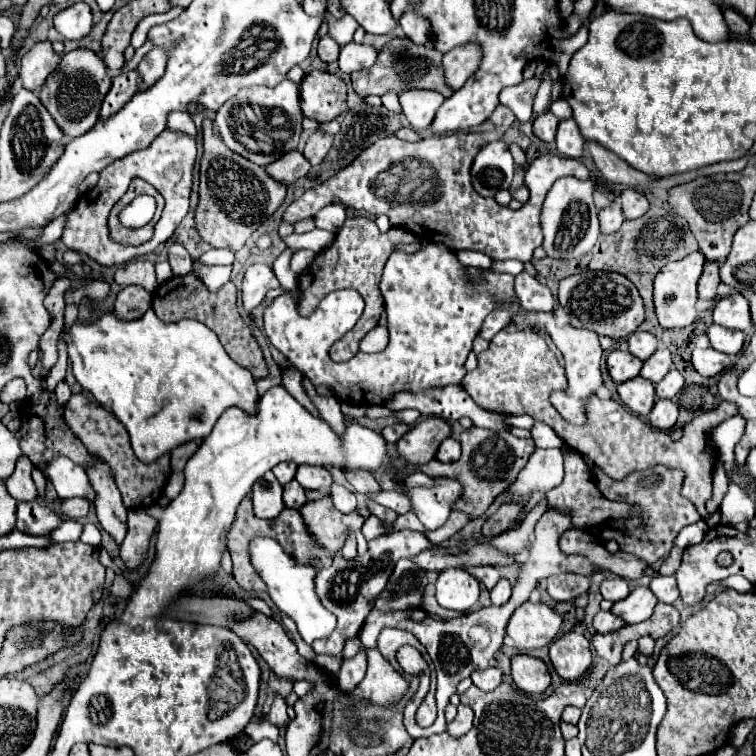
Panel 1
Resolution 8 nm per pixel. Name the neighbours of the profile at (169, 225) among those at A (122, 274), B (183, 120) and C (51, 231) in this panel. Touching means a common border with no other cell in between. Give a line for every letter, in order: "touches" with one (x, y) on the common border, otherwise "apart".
A: touches (129, 260)
B: touches (181, 131)
C: touches (64, 227)

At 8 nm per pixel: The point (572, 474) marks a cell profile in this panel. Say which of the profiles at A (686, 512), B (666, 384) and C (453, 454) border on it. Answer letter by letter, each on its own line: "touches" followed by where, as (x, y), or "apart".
A: touches (610, 499)
B: apart
C: apart

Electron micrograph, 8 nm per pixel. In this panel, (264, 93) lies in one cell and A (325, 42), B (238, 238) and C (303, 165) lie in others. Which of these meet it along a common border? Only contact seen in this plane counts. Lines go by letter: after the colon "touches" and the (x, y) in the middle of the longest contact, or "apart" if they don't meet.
A: apart
B: touches (232, 149)
C: touches (281, 156)

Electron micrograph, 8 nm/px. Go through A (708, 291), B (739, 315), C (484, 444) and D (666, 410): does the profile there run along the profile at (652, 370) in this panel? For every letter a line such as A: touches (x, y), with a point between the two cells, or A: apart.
A: apart
B: apart
C: apart
D: apart

